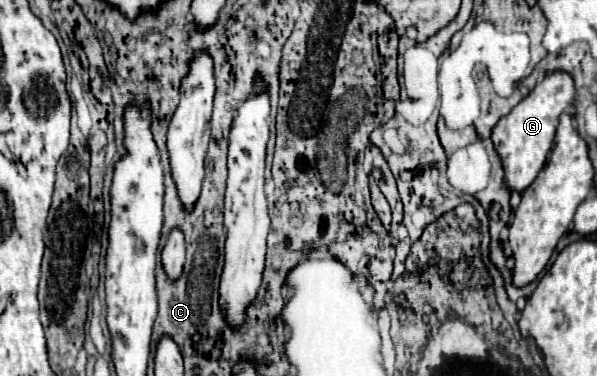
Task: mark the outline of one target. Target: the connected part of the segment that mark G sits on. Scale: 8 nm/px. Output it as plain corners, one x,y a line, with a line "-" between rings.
555,70
545,74
545,78
523,98
507,116
503,116
493,128
493,144
499,152
505,168
505,184
509,190
523,192
539,174
547,162
547,154
553,146
555,130
559,126
559,114
569,108
575,100
575,82
571,74

